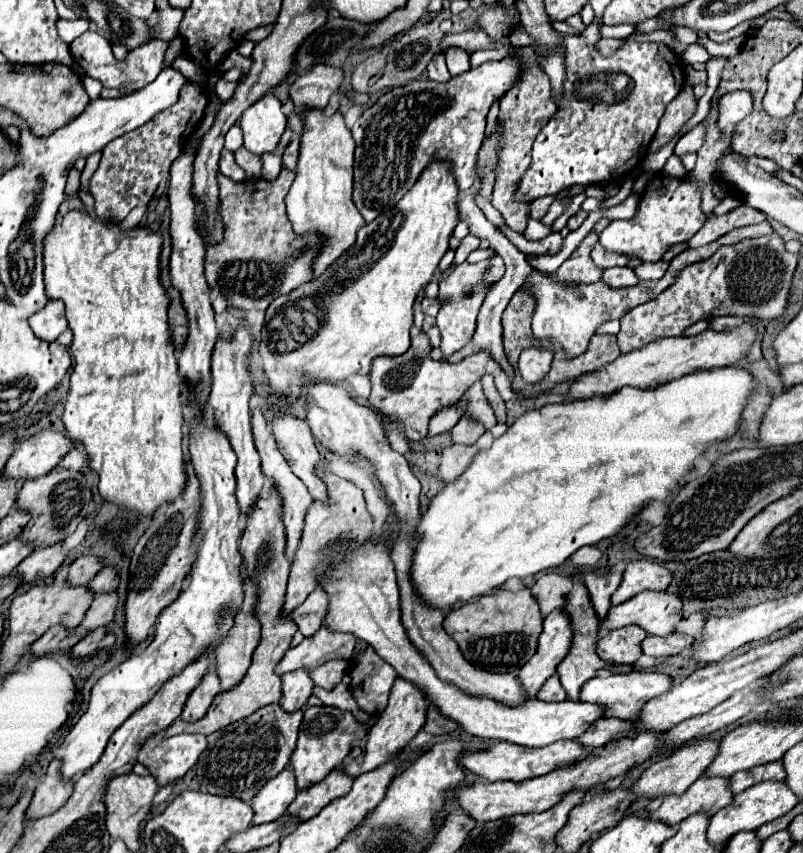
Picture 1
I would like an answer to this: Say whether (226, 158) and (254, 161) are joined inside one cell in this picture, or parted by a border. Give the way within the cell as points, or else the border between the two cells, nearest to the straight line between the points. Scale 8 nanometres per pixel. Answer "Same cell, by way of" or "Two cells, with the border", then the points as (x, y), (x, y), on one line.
Two cells, with the border (234, 154), (236, 164), (240, 166), (240, 168), (244, 169), (244, 172), (247, 174), (247, 179)

